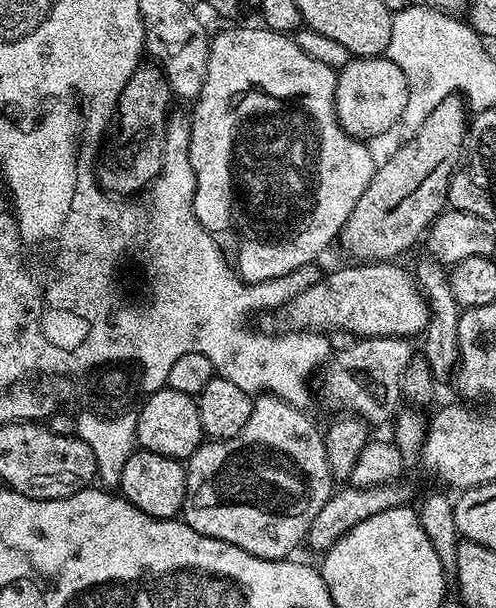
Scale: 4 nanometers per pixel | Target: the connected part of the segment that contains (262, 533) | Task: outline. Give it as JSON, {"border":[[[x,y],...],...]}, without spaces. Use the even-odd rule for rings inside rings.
{"border":[[[262,393],[254,399],[255,407],[249,416],[249,424],[245,424],[245,428],[241,428],[241,432],[237,432],[237,436],[232,438],[220,438],[218,440],[204,441],[203,445],[197,448],[197,452],[193,452],[191,457],[186,459],[185,469],[187,471],[187,487],[185,488],[185,496],[183,497],[183,509],[181,511],[182,521],[187,523],[189,528],[193,528],[197,532],[201,532],[210,538],[217,540],[225,540],[229,544],[233,544],[237,548],[241,548],[245,552],[249,552],[258,558],[273,558],[276,560],[286,559],[300,545],[304,545],[309,528],[313,524],[313,516],[317,516],[317,512],[321,512],[321,508],[331,499],[333,493],[333,475],[329,464],[327,463],[327,453],[325,452],[325,444],[323,443],[323,434],[307,419],[308,415],[302,410],[293,408],[285,400],[276,398],[274,394]]]}

